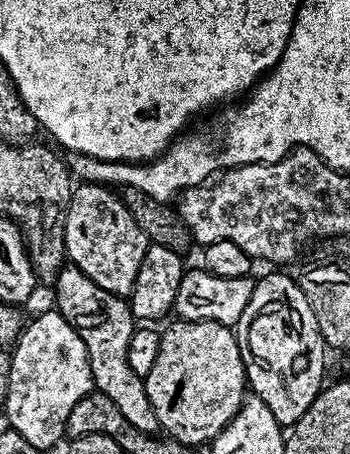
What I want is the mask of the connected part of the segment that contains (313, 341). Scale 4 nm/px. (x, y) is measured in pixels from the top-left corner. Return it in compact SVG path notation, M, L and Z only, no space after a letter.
M268 274L265 278L260 279L257 277L252 288L250 304L246 304L246 312L242 312L242 316L236 322L234 333L236 343L240 349L240 355L244 357L244 376L251 393L255 397L260 398L262 404L266 404L266 408L270 408L270 412L274 412L274 420L278 420L281 427L291 428L300 419L302 412L306 412L306 408L310 408L310 404L318 397L326 382L326 379L324 380L324 354L326 355L326 347L322 340L322 332L318 332L318 320L314 320L314 308L310 308L299 281L295 277L287 278L284 274Z

